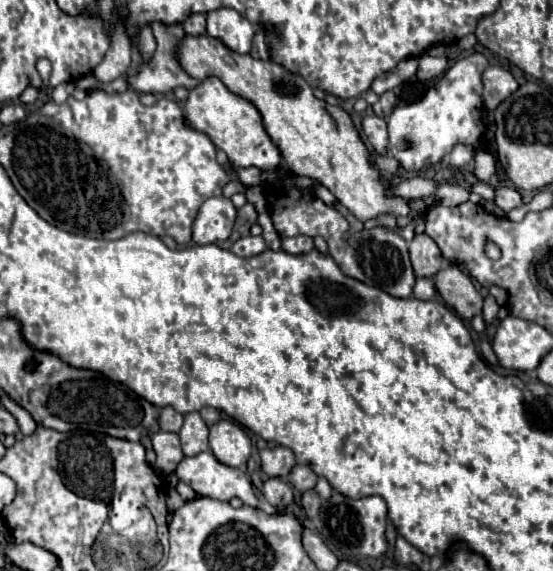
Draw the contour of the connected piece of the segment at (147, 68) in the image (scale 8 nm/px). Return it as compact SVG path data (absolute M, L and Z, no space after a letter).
M151 24L153 34L161 34L161 42L157 44L157 52L149 64L143 64L135 76L129 78L131 88L137 92L151 92L151 94L167 94L173 92L177 86L193 90L199 80L185 74L177 62L177 46L183 38L181 24Z

